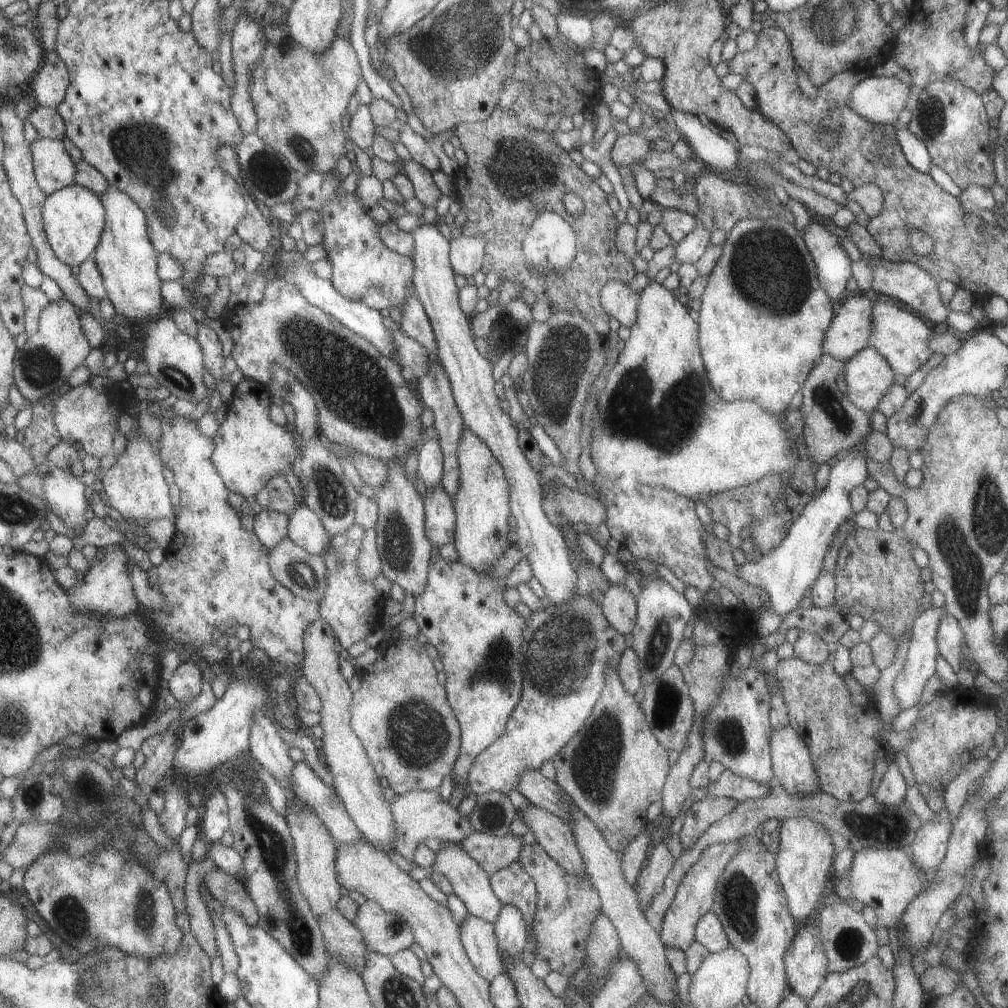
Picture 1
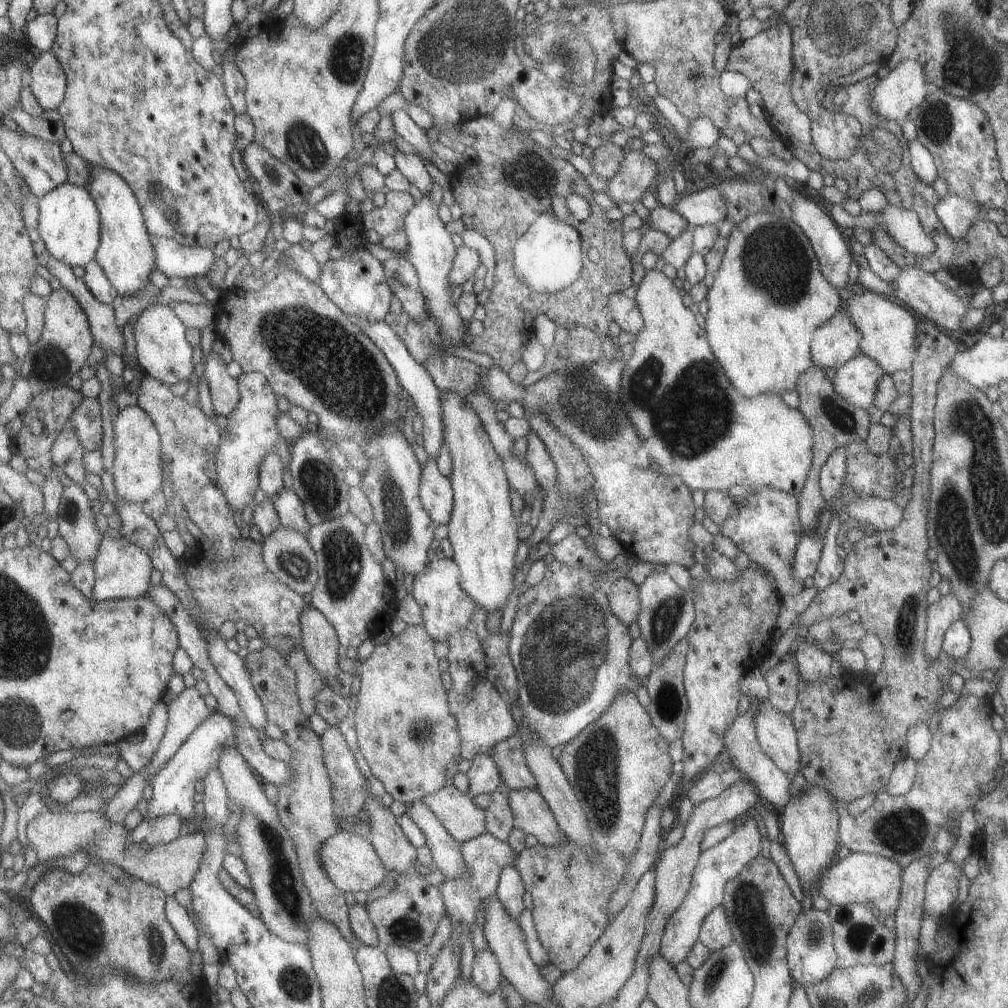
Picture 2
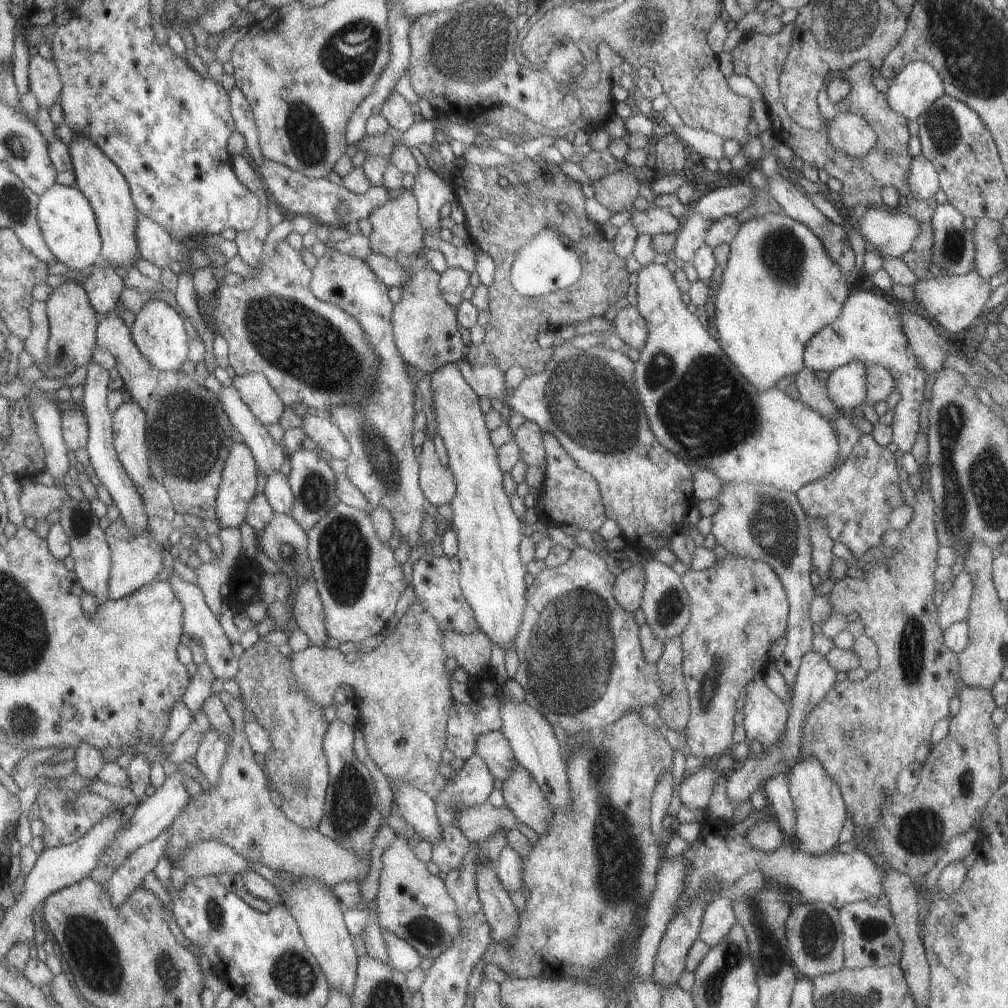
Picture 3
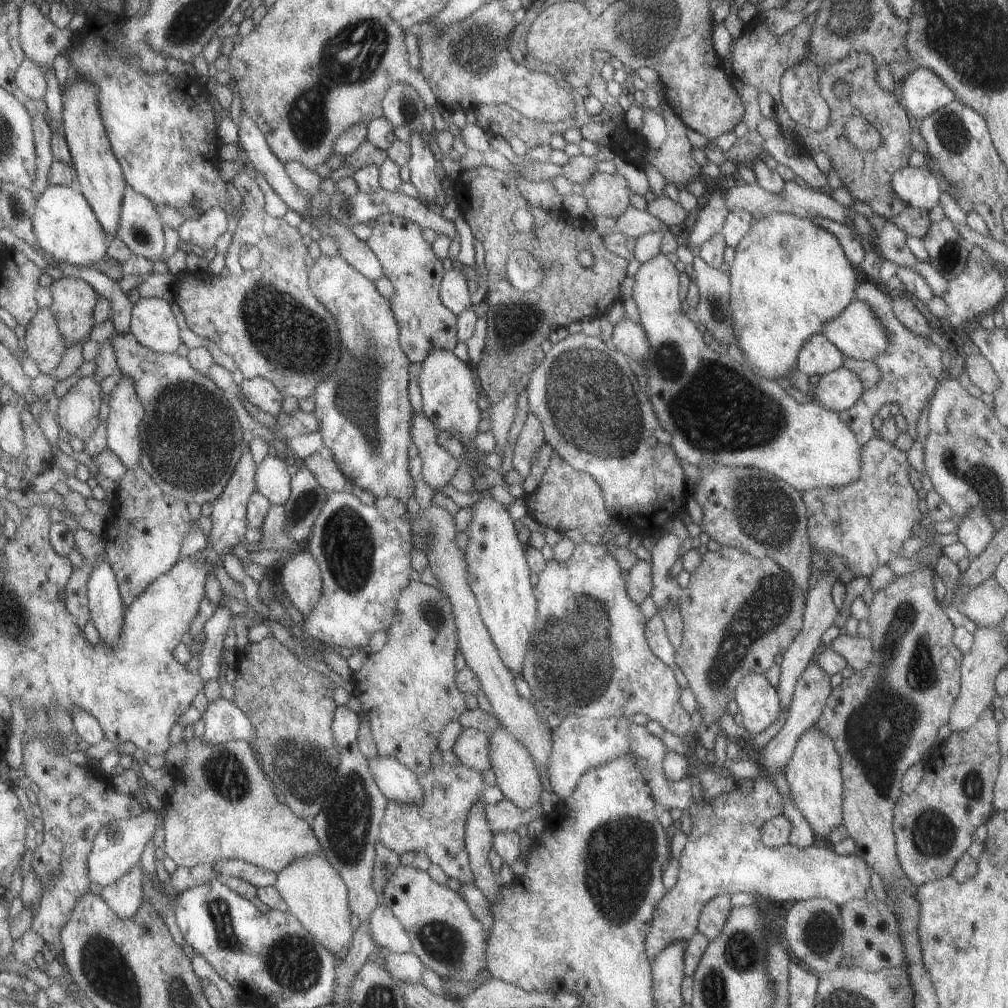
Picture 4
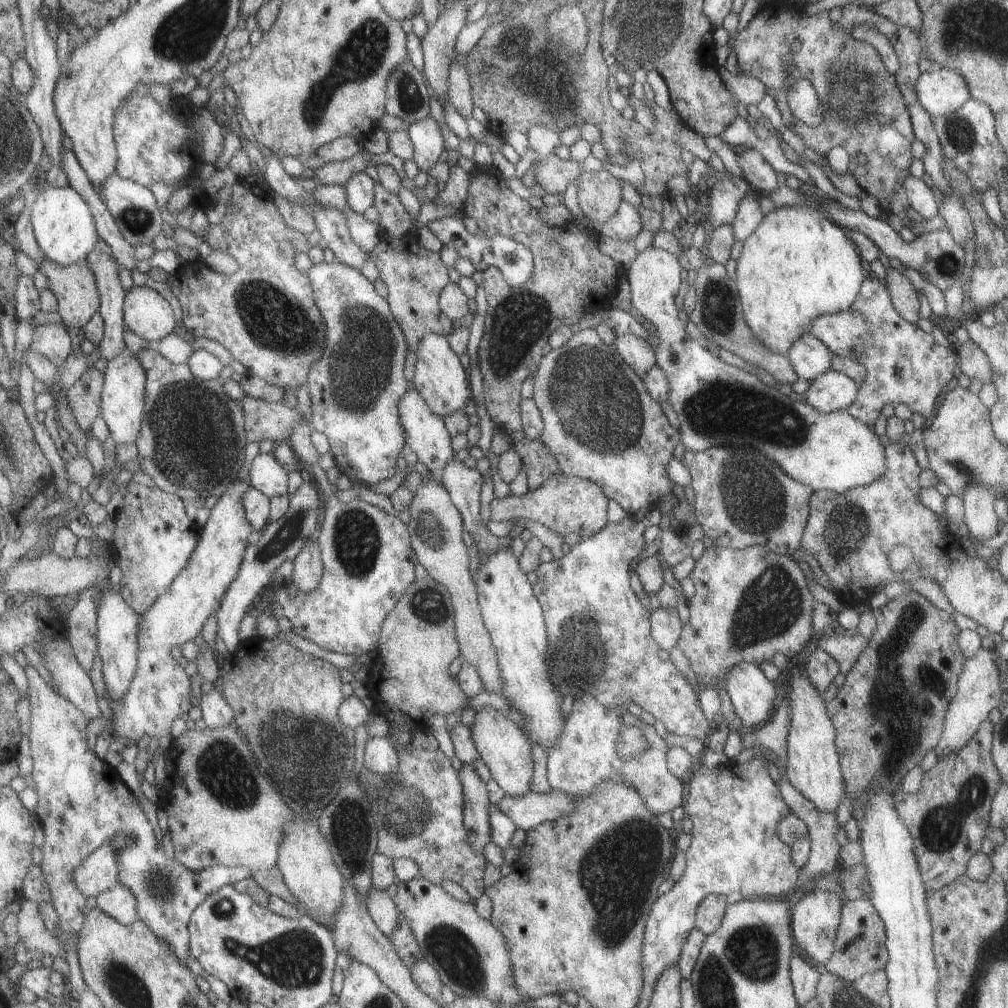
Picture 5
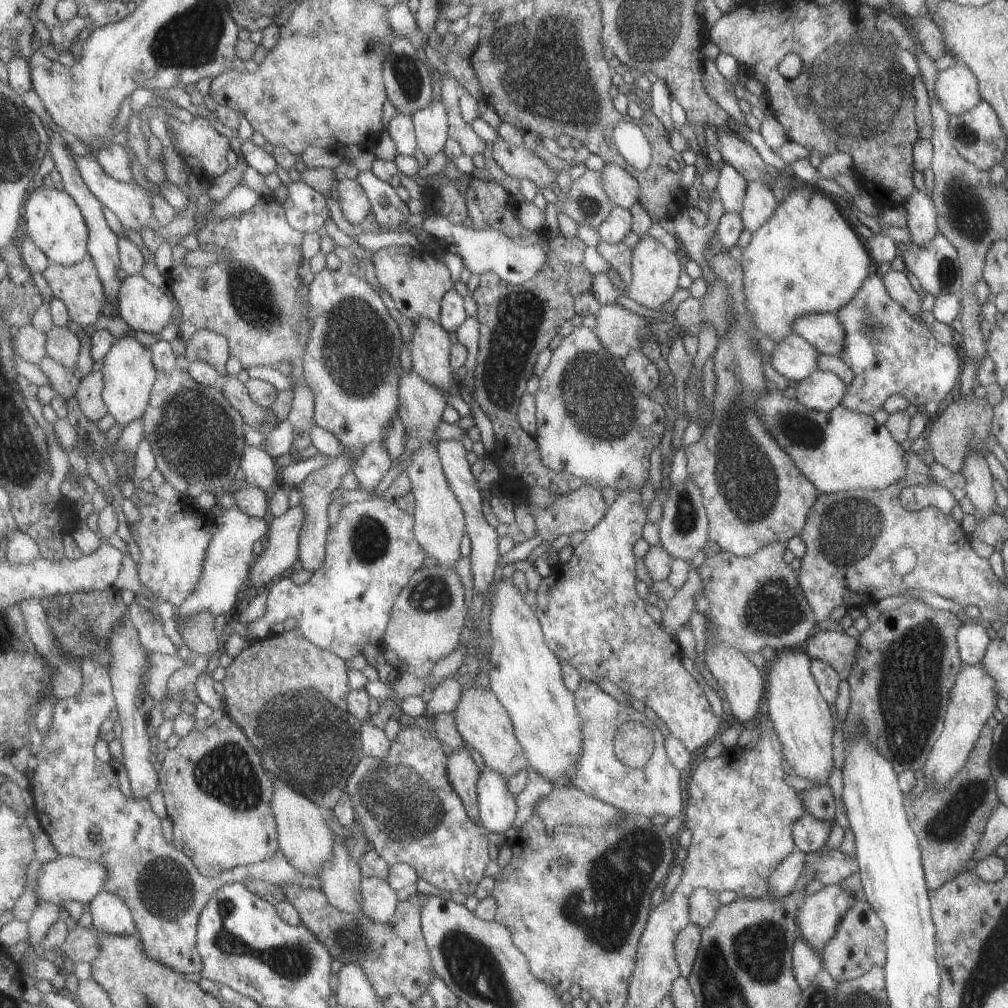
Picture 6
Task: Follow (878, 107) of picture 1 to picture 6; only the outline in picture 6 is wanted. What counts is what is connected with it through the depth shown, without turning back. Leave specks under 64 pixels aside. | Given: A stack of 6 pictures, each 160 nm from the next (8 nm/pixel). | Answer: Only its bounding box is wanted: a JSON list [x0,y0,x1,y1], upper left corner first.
[934,64,982,115]

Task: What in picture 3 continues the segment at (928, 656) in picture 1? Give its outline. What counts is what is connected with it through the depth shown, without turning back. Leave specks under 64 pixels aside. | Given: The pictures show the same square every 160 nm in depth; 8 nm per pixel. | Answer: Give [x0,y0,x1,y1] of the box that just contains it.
[936,570,972,629]

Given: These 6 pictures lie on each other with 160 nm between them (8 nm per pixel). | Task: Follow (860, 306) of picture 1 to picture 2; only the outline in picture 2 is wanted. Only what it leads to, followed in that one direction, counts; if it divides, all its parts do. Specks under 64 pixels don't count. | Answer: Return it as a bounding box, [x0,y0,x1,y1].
[809,307,859,369]

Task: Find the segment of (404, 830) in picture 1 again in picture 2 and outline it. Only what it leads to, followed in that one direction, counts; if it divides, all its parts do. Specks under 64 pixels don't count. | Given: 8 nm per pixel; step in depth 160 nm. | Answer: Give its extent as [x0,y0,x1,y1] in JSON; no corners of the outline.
[421,781,488,846]

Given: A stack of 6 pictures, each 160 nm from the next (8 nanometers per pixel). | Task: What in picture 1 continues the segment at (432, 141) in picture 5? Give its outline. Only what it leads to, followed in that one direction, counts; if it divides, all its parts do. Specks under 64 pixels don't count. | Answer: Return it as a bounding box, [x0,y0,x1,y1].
[411,219,578,601]

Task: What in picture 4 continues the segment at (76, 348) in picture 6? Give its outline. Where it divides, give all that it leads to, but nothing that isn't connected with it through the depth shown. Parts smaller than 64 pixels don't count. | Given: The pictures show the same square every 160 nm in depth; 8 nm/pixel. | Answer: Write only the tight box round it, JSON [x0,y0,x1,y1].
[23,309,67,373]

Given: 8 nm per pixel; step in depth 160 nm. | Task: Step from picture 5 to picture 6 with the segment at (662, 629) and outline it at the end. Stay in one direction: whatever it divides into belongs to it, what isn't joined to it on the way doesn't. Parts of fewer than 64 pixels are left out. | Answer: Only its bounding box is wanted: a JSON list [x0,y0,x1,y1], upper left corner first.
[659,566,702,630]

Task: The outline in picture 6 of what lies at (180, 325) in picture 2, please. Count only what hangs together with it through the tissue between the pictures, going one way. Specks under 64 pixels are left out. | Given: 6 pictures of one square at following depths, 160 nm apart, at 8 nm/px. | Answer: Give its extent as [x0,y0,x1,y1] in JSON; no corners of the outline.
[118,274,174,337]

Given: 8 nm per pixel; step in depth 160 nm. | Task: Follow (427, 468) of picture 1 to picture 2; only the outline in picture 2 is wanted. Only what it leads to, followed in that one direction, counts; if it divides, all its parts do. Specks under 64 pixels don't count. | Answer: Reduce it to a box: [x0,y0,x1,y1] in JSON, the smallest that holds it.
[352,316,445,458]

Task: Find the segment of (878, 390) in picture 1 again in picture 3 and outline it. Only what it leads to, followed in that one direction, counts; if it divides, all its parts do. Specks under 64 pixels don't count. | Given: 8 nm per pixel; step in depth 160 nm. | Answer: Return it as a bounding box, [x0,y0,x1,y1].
[823,359,865,410]

